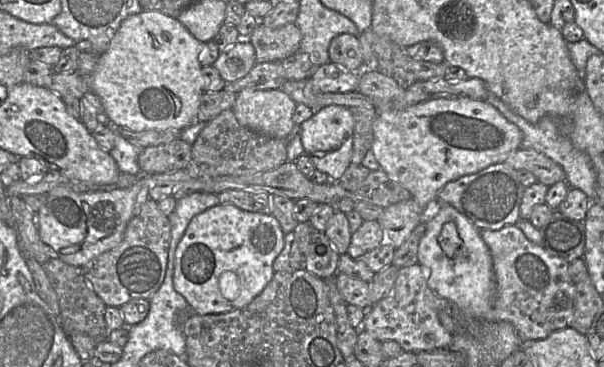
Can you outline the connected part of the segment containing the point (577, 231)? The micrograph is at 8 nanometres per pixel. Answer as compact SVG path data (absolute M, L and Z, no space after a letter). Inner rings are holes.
M553 210L540 231L544 247L550 254L564 258L569 264L584 256L584 221L571 219L559 210Z

